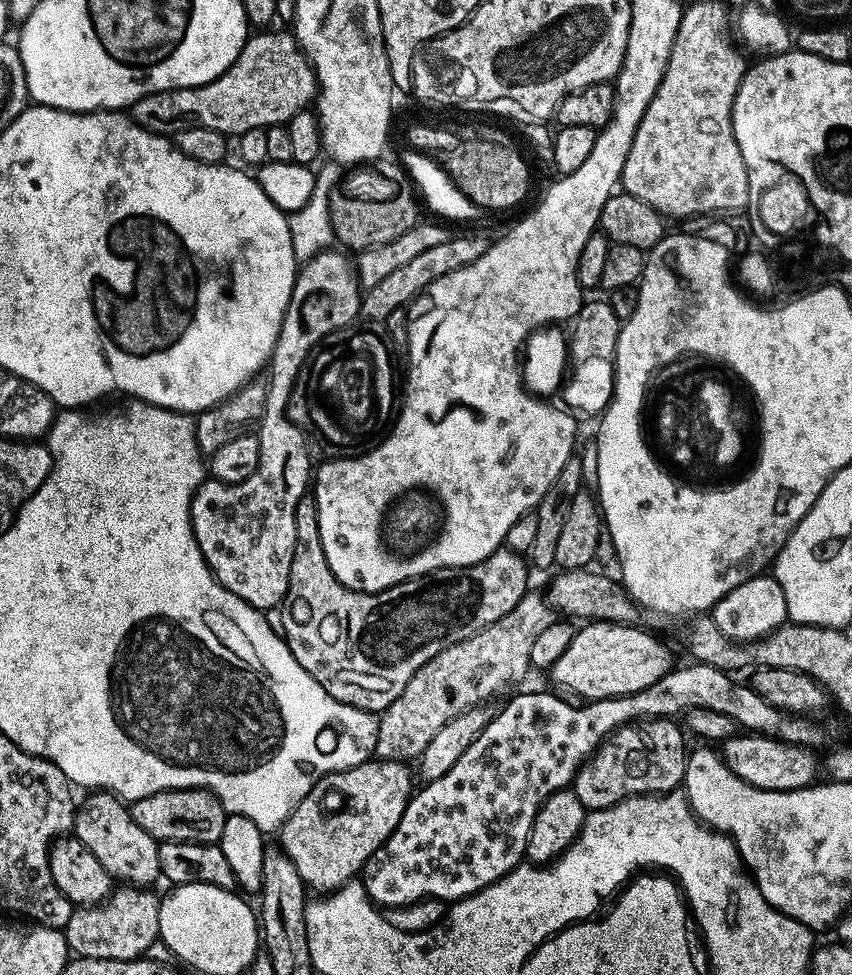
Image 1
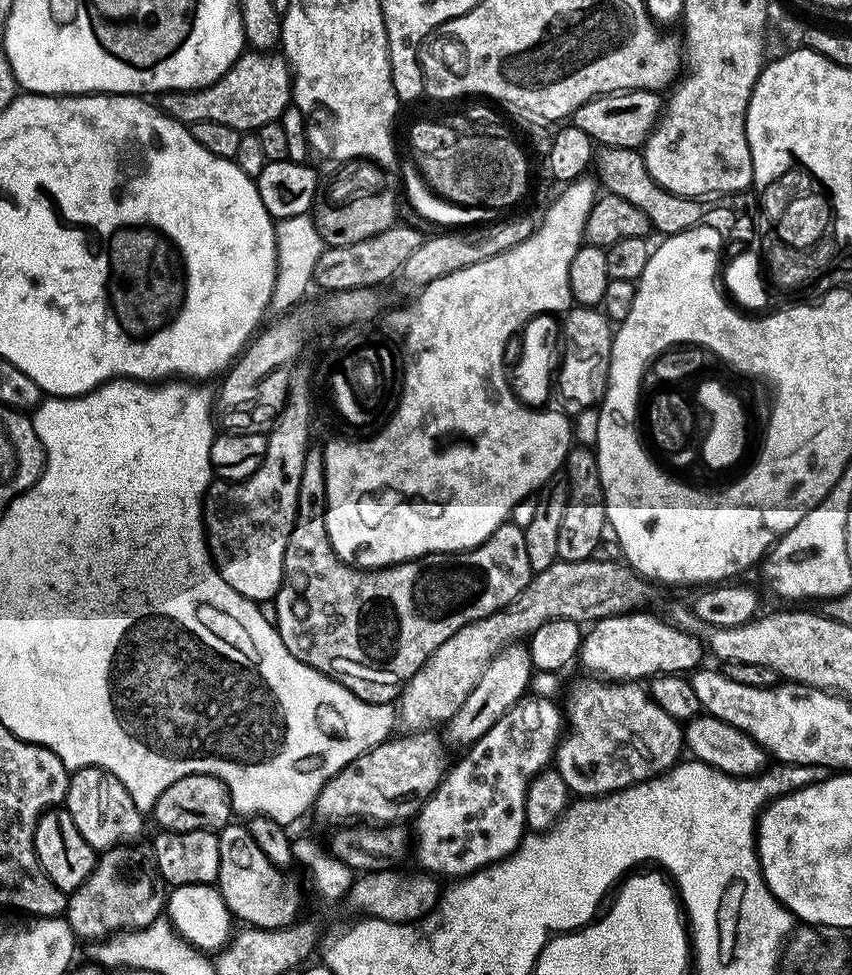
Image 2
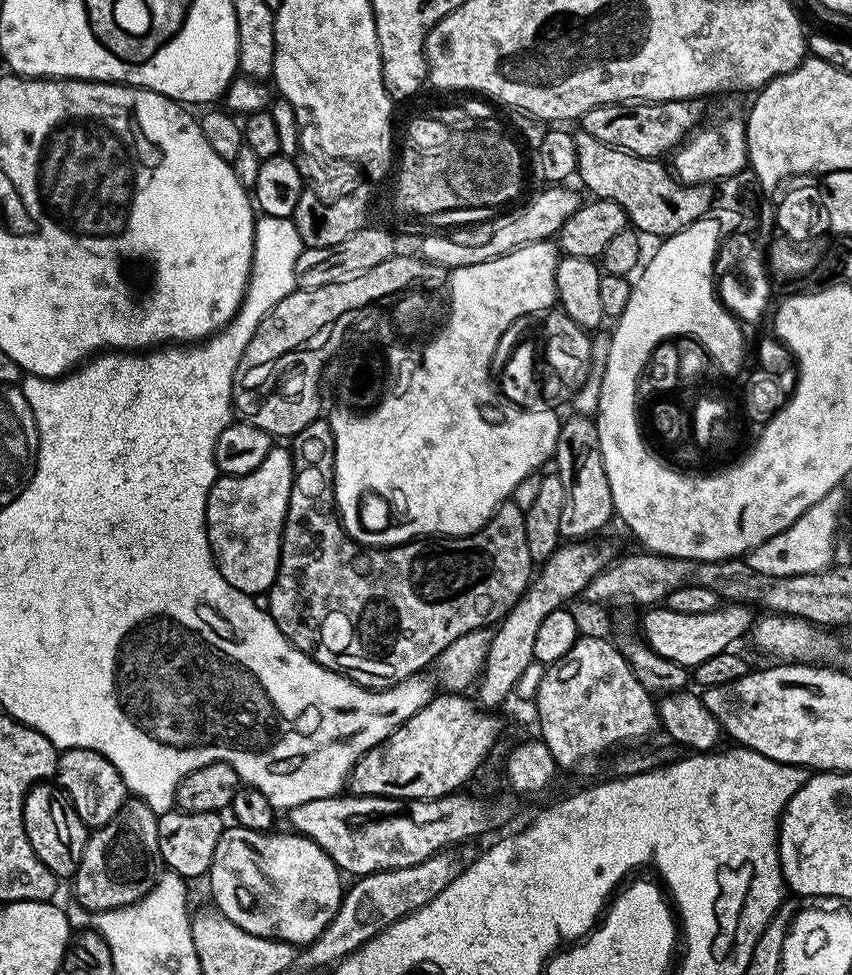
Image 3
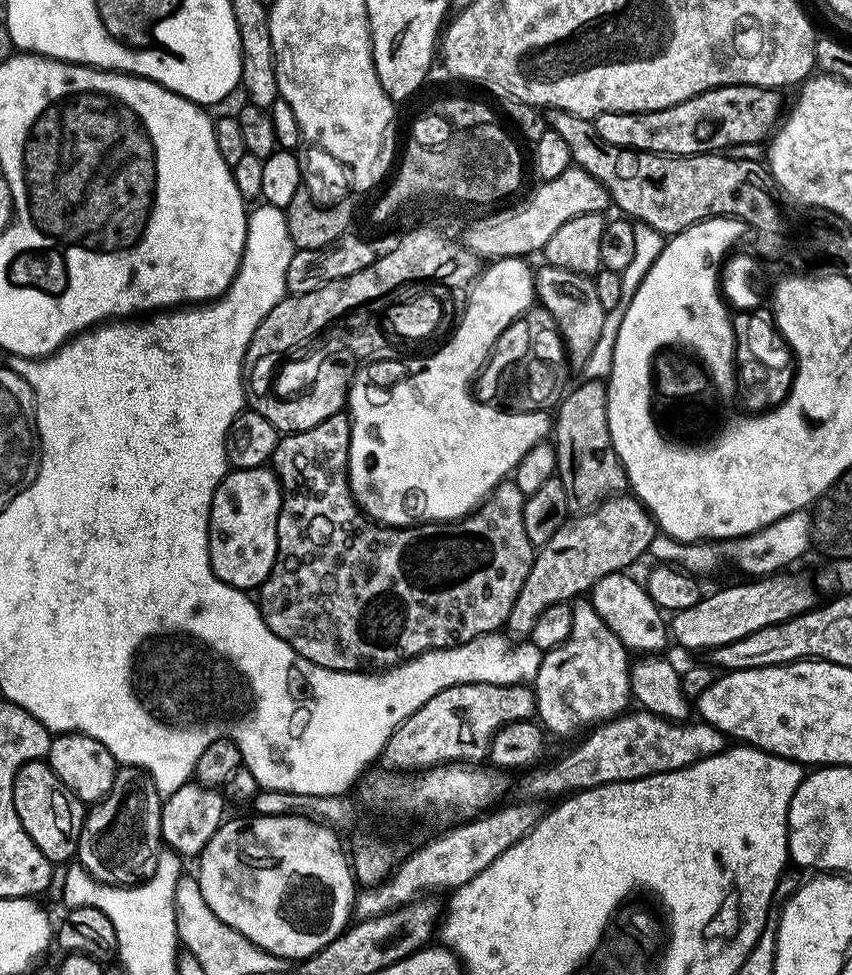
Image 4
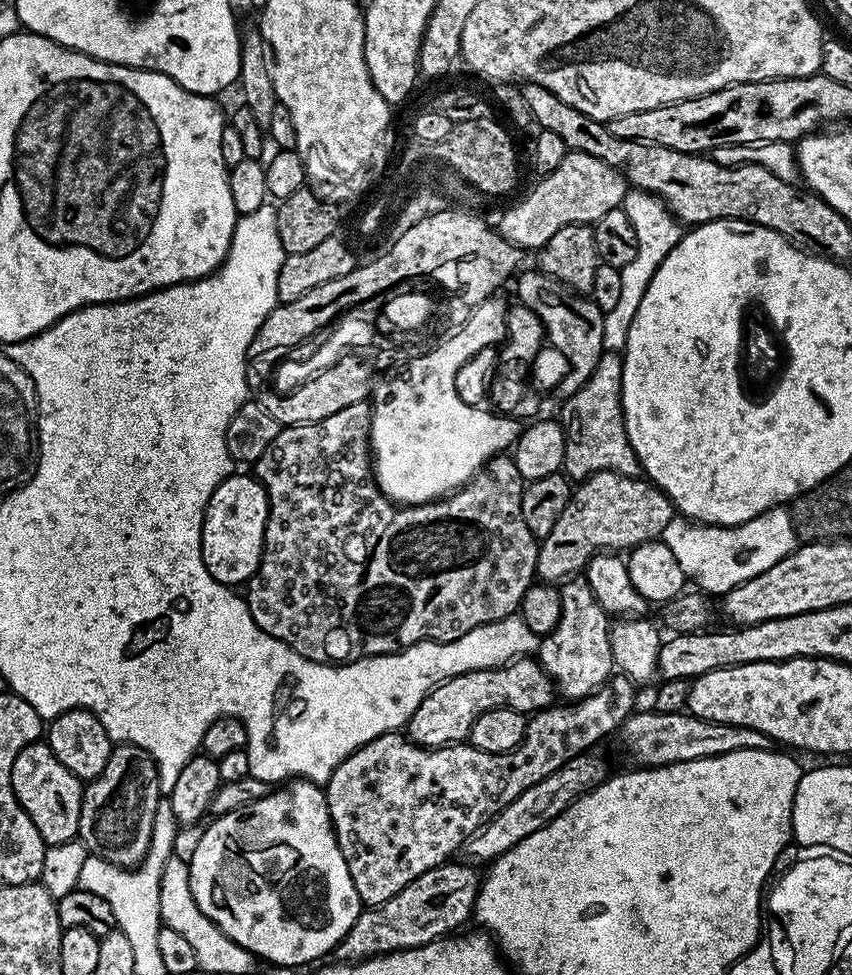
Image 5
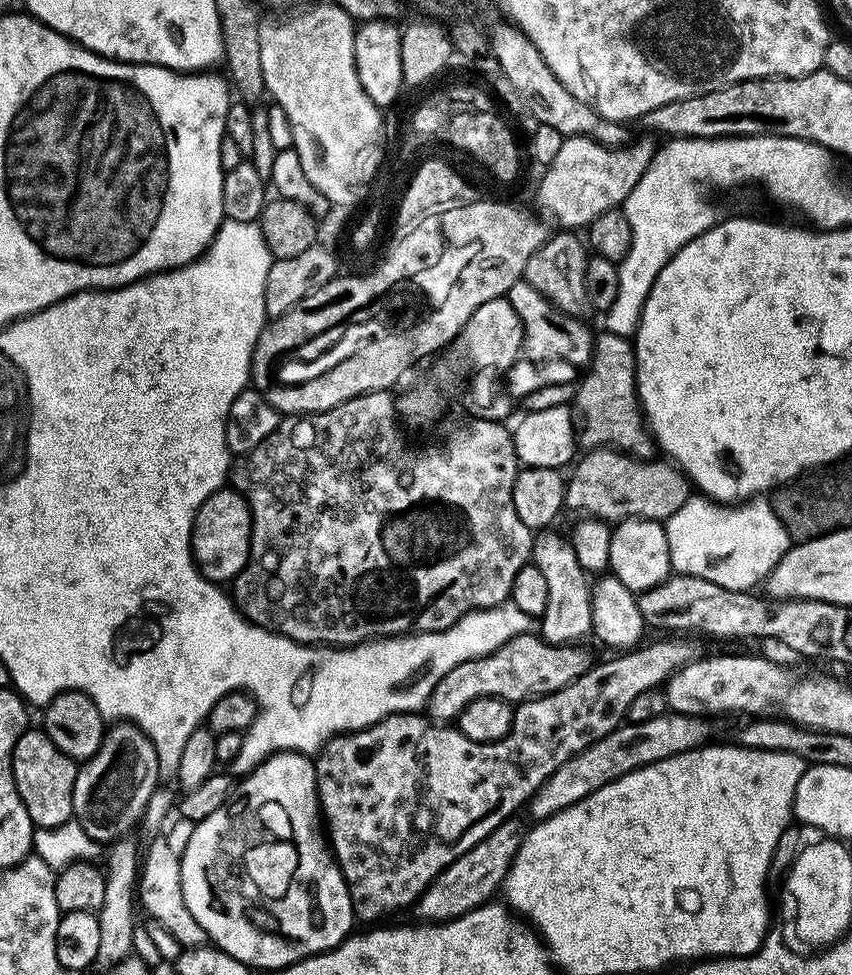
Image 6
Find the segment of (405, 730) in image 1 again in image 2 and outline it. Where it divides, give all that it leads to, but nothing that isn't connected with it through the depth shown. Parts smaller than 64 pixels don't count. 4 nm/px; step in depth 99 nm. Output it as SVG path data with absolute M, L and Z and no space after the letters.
M556 559L546 566L546 570L533 575L526 590L522 590L514 602L486 618L478 618L478 622L470 622L470 626L462 626L458 634L446 638L446 642L442 642L442 646L438 646L438 650L434 650L434 654L430 654L423 666L402 685L399 723L405 724L408 732L432 730L437 727L435 724L447 725L448 720L458 714L458 706L462 706L474 686L478 686L478 678L482 678L493 658L509 644L531 636L542 622L566 618L584 626L607 616L647 609L656 596L657 585L645 580L627 563L615 564L612 560L600 559L582 562Z

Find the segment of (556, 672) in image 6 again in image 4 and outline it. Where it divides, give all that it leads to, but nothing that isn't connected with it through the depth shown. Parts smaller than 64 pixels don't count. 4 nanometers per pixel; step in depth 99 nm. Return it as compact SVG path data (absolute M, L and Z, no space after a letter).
M459 684L450 686L426 706L414 710L410 718L406 718L394 730L394 734L386 742L382 753L382 764L385 769L405 774L417 770L434 768L438 764L458 764L461 762L480 762L485 759L492 745L494 734L502 725L519 720L531 720L536 716L536 694L528 684Z

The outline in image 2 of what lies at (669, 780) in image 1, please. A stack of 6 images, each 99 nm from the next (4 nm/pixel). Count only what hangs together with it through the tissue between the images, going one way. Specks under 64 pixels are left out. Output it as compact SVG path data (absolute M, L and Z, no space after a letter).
M584 678L588 680L576 680L572 684L572 689L567 692L562 700L562 712L566 717L566 731L563 733L560 744L556 748L554 757L554 767L558 774L562 774L562 779L565 780L569 793L575 794L580 798L590 796L605 796L611 792L617 792L623 788L629 788L635 784L641 784L647 780L653 780L655 776L661 776L662 773L673 768L681 759L680 752L685 751L684 747L684 730L681 721L670 718L670 714L666 714L666 710L662 710L662 706L658 706L652 701L648 695L647 687L641 686L636 682L609 682L603 678Z

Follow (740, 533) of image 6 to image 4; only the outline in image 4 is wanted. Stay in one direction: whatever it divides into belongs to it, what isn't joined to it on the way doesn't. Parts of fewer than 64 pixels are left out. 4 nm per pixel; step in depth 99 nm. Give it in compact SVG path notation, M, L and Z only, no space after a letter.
M807 511L791 512L786 514L778 522L760 529L759 532L752 532L749 536L739 536L736 540L718 540L715 542L701 542L698 544L683 544L663 534L657 534L654 542L650 542L647 550L649 557L653 556L656 562L664 566L675 566L688 574L696 572L712 572L720 568L724 560L733 564L740 572L749 572L747 575L752 578L763 578L769 574L779 573L787 564L792 564L810 545L812 534L812 522Z

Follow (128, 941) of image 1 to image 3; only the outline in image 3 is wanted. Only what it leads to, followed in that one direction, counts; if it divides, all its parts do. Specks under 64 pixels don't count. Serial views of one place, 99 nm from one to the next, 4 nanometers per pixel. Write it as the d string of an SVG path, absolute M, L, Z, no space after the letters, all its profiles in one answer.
M125 799L123 806L102 827L91 833L86 850L82 850L80 865L74 877L79 907L93 912L109 912L112 908L127 908L148 895L162 875L158 850L158 814L145 800Z

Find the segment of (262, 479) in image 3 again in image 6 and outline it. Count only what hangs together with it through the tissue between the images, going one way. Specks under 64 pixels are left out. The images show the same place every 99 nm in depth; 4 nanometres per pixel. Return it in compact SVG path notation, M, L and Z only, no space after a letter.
M231 486L220 488L198 510L192 523L192 558L200 573L213 582L231 582L248 565L252 515L248 500Z

